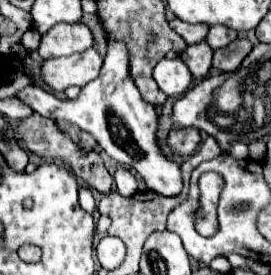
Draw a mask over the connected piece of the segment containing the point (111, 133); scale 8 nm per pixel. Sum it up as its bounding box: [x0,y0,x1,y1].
[17,42,181,196]

